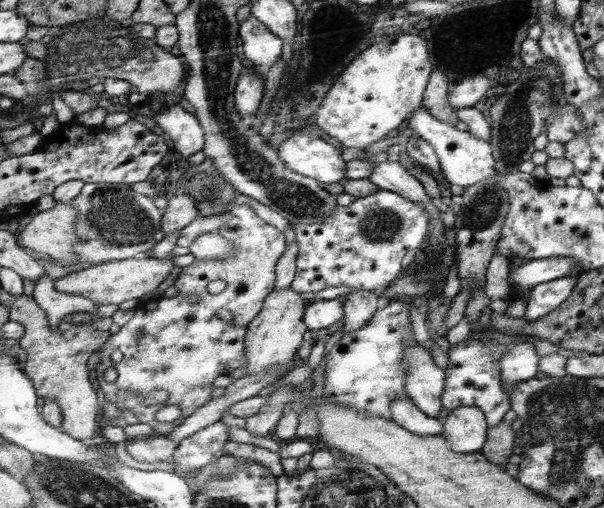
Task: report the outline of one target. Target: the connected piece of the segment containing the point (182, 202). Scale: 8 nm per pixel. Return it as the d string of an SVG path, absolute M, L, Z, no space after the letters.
M176 194L171 198L161 219L161 229L165 235L174 231L181 231L200 213L197 207L197 200L190 194Z

